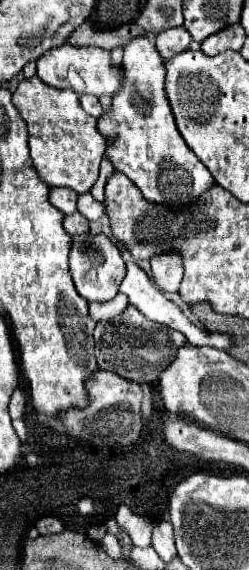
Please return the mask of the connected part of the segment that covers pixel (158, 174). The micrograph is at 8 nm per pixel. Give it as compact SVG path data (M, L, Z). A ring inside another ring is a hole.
M140 37L124 47L122 69L122 87L112 97L112 107L98 117L100 133L106 141L112 141L106 145L104 157L116 171L124 173L148 201L182 207L200 197L214 181L176 127L172 107L164 93L164 61L152 41Z

